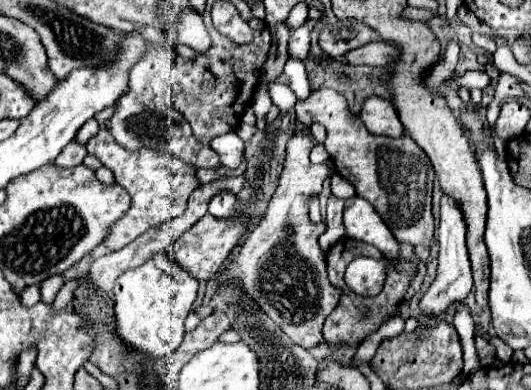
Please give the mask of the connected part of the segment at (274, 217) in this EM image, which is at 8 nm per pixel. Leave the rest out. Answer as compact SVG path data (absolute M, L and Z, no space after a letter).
M292 135L278 189L268 203L264 219L246 237L238 255L218 277L220 285L228 285L228 281L242 283L244 291L260 303L260 309L264 309L264 313L304 349L312 349L324 341L322 325L340 299L340 289L332 287L328 281L324 251L318 245L318 237L326 227L324 223L314 225L308 217L310 201L320 193L322 183L328 175L332 175L332 169L328 163L312 165L308 159L310 149L312 143L306 135Z

